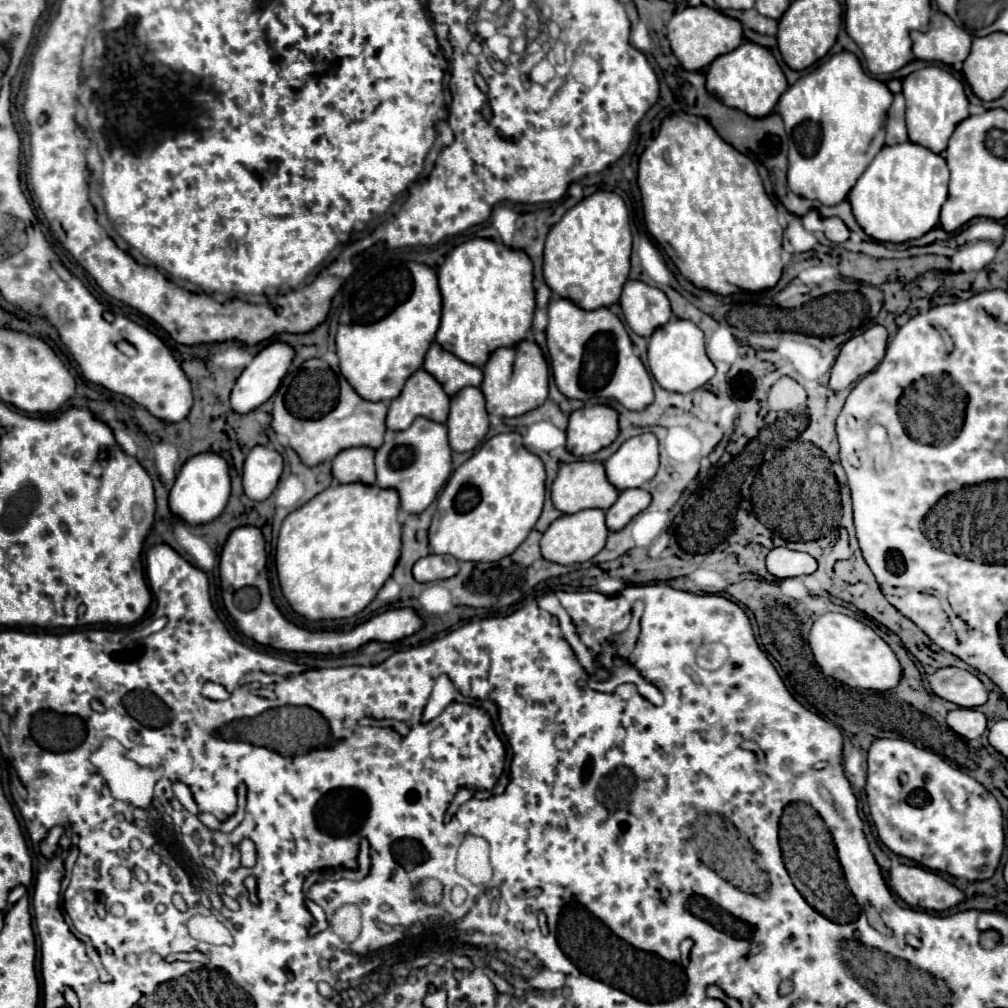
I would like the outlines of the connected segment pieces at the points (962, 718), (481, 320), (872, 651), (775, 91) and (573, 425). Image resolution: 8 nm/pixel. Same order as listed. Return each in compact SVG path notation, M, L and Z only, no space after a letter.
M955 709L947 713L947 725L965 739L979 739L987 731L987 717L977 709Z
M475 237L457 245L437 269L443 297L437 343L469 365L483 367L493 349L523 341L535 311L533 261L521 249Z
M827 613L819 617L811 629L809 645L821 671L853 689L885 691L897 687L903 677L903 667L893 649L869 625L843 613Z
M743 41L731 53L717 57L717 61L713 61L713 65L709 65L707 69L707 91L727 107L745 111L751 117L771 115L777 107L781 93L785 93L785 89L787 89L787 79L777 59L771 55L769 49L753 41Z
M585 405L569 415L567 451L581 457L593 455L617 439L617 411L609 405Z

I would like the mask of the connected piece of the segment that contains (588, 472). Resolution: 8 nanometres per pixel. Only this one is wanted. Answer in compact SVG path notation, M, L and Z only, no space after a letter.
M573 461L573 463L561 463L559 467L559 475L553 481L551 487L551 499L553 505L557 505L557 509L561 509L561 513L577 513L581 509L609 509L609 505L613 505L613 501L617 501L619 491L615 489L615 485L609 483L607 475L605 475L605 467L599 461Z

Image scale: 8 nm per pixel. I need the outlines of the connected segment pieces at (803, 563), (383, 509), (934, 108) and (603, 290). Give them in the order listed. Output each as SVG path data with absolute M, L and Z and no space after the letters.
M775 547L766 556L767 571L773 577L787 579L787 577L797 577L797 575L807 575L817 569L817 561L799 551L791 551L787 547Z
M349 483L349 485L331 485L327 489L323 489L319 495L315 495L311 501L307 501L303 507L295 509L293 513L289 513L281 525L279 531L279 539L277 539L277 549L275 549L275 565L277 565L277 573L279 573L279 583L281 583L281 591L285 595L285 599L291 603L291 607L313 621L319 619L341 619L341 617L351 617L355 613L359 613L361 609L365 609L377 595L377 591L383 587L383 583L389 579L389 575L395 569L395 563L399 559L399 551L401 551L401 523L397 521L397 513L399 513L399 493L395 489L381 489L379 485L365 485L365 483Z
M929 65L913 71L903 79L903 95L907 99L907 131L913 143L925 145L933 153L943 153L953 129L969 117L969 101L965 97L963 83L949 71Z
M595 191L551 227L545 243L543 275L553 293L581 305L581 309L609 307L619 299L629 277L630 257L631 229L623 199L611 191Z

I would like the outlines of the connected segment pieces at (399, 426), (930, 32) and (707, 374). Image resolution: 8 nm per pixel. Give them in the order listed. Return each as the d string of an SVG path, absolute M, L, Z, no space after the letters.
M425 369L415 371L407 379L401 395L389 403L387 429L403 431L419 415L437 423L445 423L445 417L449 415L449 395L433 375L425 373Z
M937 11L931 17L929 29L925 33L913 33L913 55L923 61L941 61L961 71L965 57L969 55L973 37L953 25L953 19Z
M671 317L665 325L661 325L651 337L647 347L647 361L657 383L675 393L689 393L701 385L705 385L715 375L715 365L709 361L703 345L703 333L693 321L685 321L679 317Z

